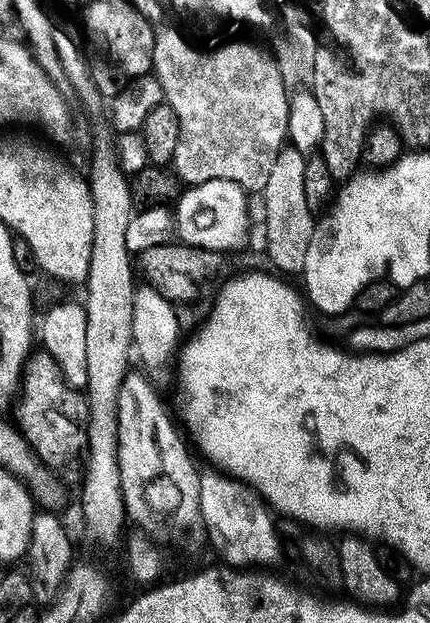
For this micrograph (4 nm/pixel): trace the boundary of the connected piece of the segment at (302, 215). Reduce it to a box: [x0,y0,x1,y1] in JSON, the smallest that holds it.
[262,146,314,274]

